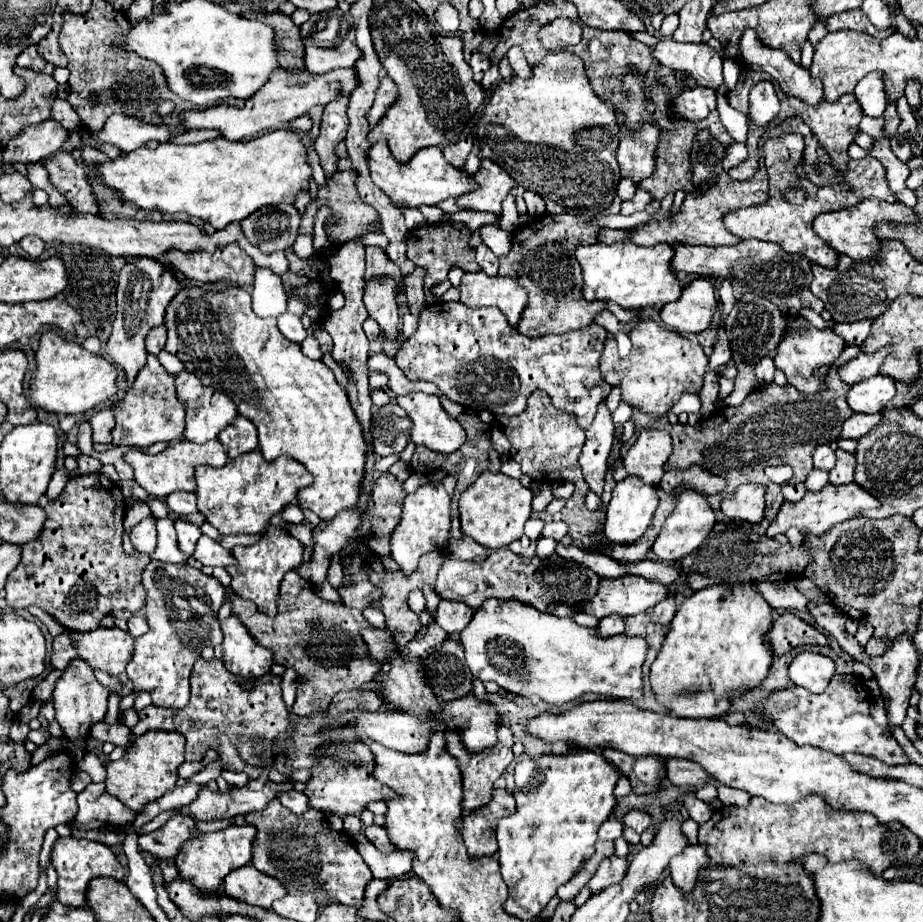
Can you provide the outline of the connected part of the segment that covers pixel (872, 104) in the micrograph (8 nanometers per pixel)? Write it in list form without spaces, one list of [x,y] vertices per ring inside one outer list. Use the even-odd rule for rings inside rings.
[[[882,70],[870,72],[866,78],[862,78],[854,90],[862,110],[866,116],[882,116],[886,110],[886,94],[884,94],[884,78],[886,74]]]

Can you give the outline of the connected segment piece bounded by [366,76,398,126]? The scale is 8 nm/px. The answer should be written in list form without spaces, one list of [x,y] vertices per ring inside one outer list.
[[[384,76],[380,86],[378,86],[378,90],[376,90],[374,104],[372,104],[372,108],[368,110],[368,116],[366,116],[370,126],[376,126],[396,100],[398,100],[398,88],[396,88],[396,84],[388,76]]]

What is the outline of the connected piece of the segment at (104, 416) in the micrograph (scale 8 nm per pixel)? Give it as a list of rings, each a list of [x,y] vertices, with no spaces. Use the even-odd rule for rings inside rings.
[[[104,408],[98,414],[94,414],[90,418],[90,424],[92,424],[92,440],[94,442],[102,442],[102,444],[112,442],[112,436],[110,436],[110,430],[114,426],[112,408]]]

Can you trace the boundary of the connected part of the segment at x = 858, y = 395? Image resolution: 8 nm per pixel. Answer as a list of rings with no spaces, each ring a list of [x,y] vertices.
[[[876,374],[860,384],[854,384],[848,392],[848,404],[854,412],[864,412],[864,414],[876,414],[882,412],[886,402],[892,400],[896,394],[894,380],[890,376]]]

